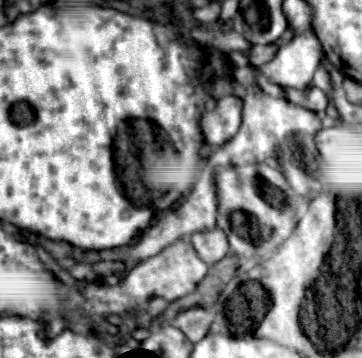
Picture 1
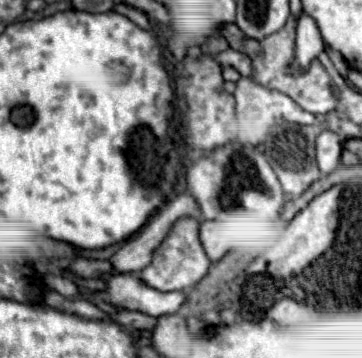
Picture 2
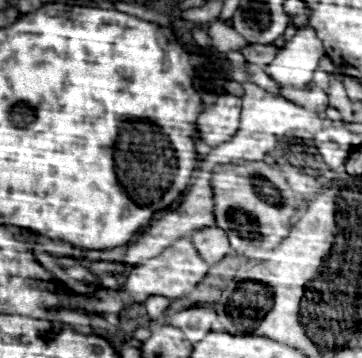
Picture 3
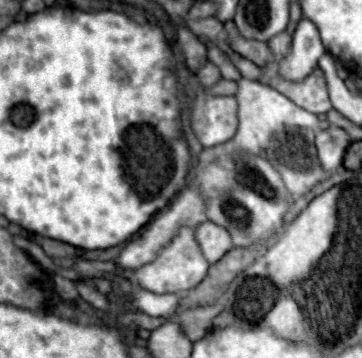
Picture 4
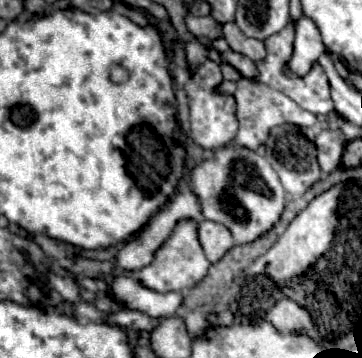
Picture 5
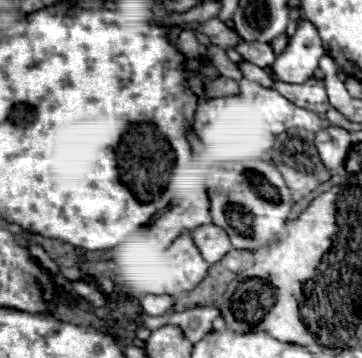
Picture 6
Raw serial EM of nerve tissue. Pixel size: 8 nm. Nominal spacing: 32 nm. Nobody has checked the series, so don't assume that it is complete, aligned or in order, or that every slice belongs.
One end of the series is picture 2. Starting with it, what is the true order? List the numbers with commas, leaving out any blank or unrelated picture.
2, 5, 4, 6, 3, 1

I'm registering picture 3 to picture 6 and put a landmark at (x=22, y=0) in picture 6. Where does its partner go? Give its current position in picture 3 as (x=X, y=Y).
(x=22, y=0)

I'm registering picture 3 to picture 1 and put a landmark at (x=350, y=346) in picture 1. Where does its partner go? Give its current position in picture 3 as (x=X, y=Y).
(x=350, y=346)

